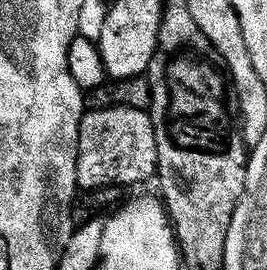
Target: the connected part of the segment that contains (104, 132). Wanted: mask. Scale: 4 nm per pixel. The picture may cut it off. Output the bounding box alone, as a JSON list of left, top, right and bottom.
[76,106,156,191]

